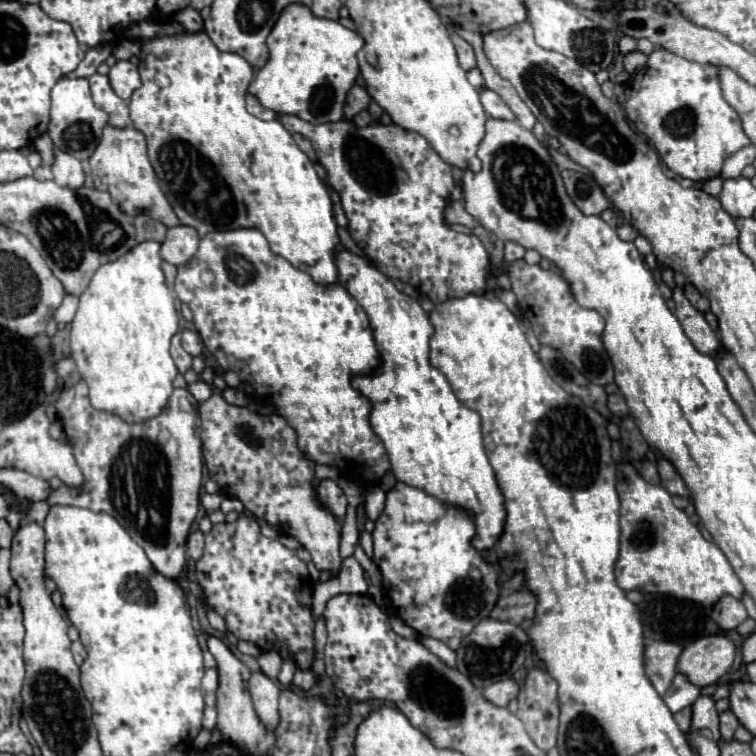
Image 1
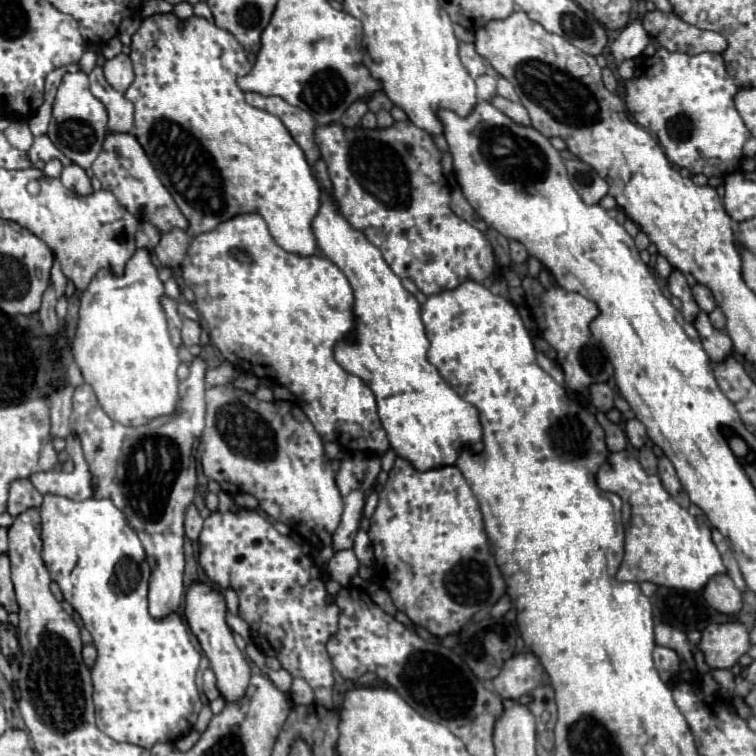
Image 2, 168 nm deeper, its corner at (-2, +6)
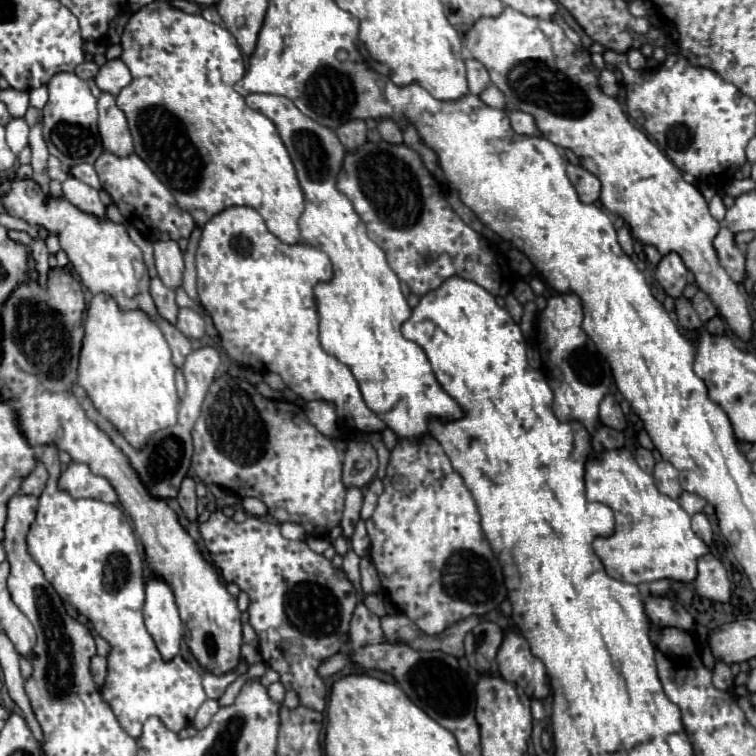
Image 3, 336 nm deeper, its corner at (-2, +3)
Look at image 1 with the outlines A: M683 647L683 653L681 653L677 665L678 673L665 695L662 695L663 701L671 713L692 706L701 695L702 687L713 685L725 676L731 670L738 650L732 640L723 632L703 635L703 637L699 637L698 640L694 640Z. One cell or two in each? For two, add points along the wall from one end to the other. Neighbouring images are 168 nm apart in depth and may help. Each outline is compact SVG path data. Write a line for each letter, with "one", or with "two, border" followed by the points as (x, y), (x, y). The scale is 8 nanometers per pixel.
A: two, border (678, 673), (682, 672), (693, 683), (701, 687)

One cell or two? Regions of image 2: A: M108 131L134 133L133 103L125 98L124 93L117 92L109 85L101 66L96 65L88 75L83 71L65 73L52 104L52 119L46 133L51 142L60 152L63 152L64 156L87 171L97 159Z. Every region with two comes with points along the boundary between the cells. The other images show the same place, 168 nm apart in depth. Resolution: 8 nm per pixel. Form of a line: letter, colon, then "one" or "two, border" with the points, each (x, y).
A: two, border (88, 75), (89, 90), (106, 109), (106, 128), (108, 130)

